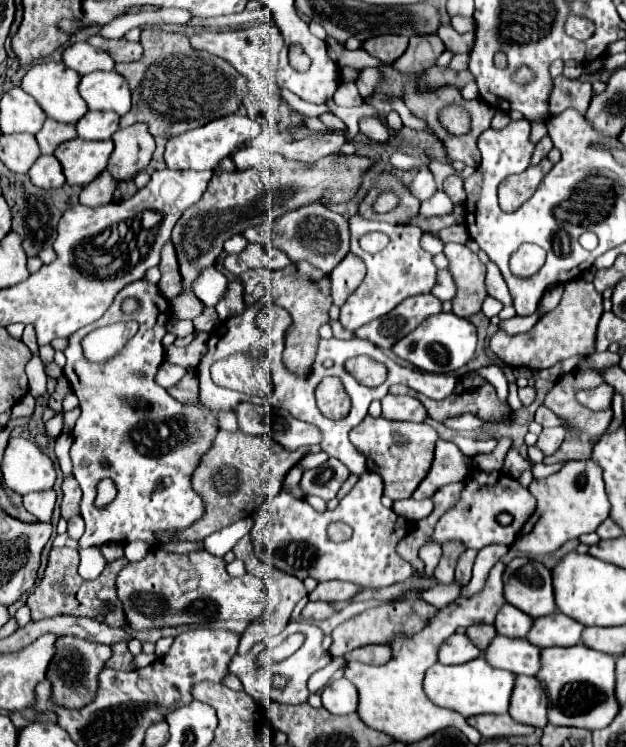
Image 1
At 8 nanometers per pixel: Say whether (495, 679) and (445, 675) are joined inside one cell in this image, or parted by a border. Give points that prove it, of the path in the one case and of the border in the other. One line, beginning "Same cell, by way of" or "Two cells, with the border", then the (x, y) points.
Same cell, by way of (468, 683)

